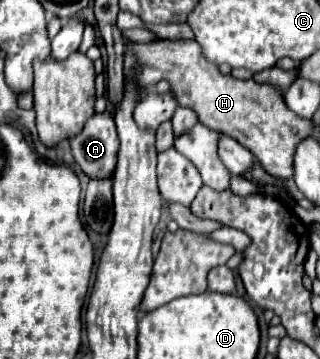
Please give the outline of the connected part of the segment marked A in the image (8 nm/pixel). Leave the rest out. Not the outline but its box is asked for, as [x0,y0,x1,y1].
[70,112,118,178]

